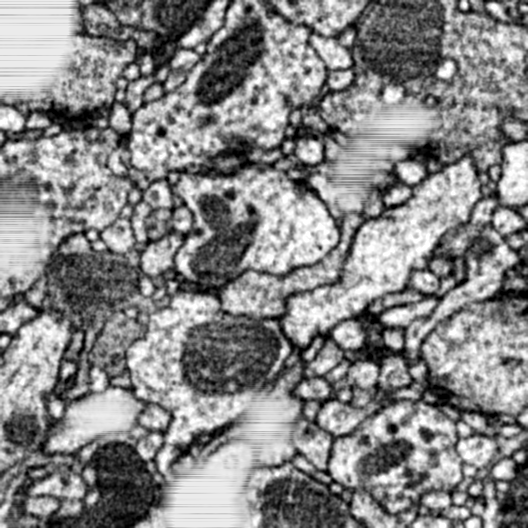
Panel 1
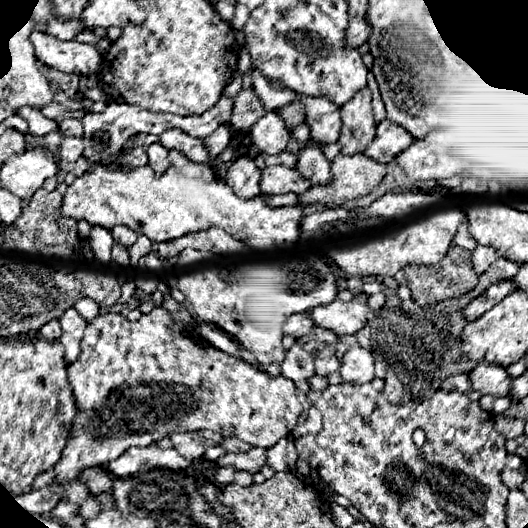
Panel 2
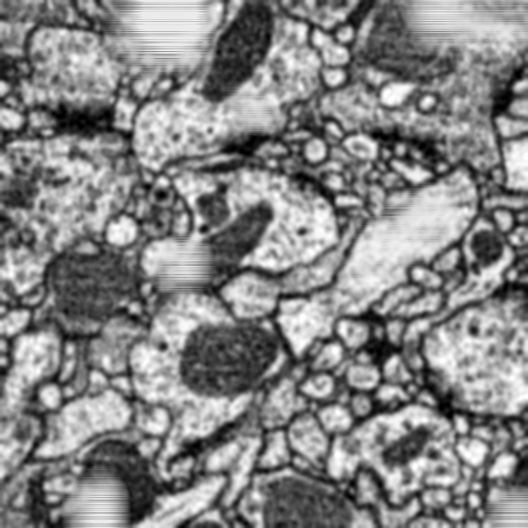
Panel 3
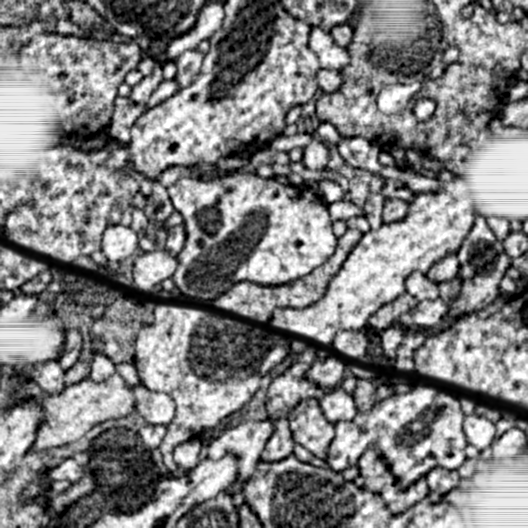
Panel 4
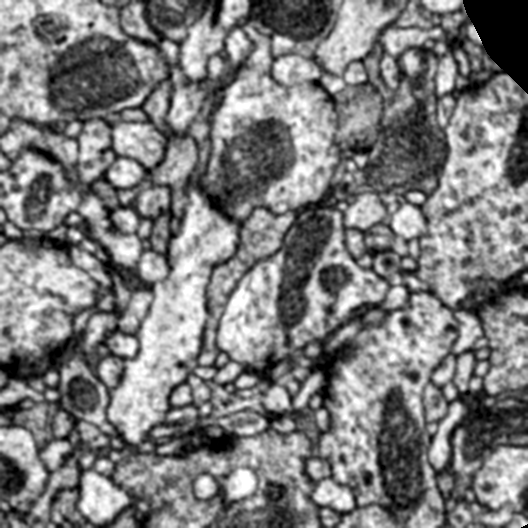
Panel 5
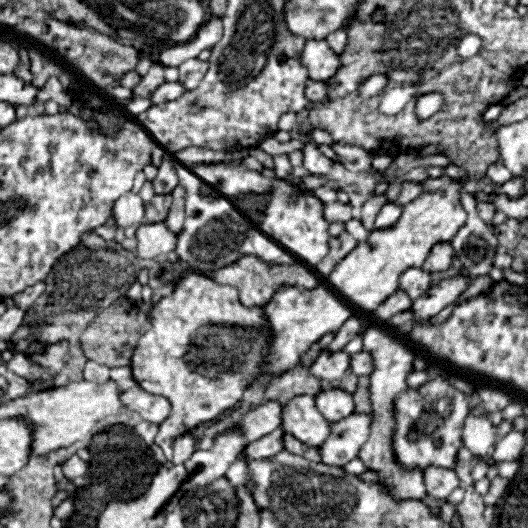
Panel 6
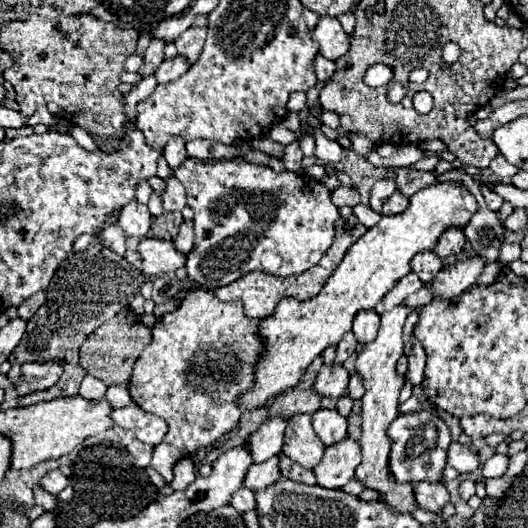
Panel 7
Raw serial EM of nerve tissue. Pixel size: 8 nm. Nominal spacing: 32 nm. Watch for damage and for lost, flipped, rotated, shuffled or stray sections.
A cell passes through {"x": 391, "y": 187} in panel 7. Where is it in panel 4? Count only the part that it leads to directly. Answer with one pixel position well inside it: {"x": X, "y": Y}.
{"x": 374, "y": 208}

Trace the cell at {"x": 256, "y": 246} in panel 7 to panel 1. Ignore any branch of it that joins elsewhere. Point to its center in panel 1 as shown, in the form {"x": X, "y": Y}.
{"x": 259, "y": 220}

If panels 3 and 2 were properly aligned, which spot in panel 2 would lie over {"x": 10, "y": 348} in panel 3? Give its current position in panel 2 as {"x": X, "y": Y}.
{"x": 516, "y": 357}

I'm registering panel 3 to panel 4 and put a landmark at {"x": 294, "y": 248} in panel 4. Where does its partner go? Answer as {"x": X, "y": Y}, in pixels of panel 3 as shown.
{"x": 298, "y": 236}

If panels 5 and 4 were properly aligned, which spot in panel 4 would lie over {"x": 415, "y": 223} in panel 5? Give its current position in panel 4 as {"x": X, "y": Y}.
{"x": 114, "y": 235}

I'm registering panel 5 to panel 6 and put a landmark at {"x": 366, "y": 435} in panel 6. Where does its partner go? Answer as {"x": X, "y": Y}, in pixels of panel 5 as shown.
{"x": 80, "y": 162}

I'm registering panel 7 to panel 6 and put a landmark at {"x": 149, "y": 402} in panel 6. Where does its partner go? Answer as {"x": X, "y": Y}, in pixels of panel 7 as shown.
{"x": 146, "y": 421}

